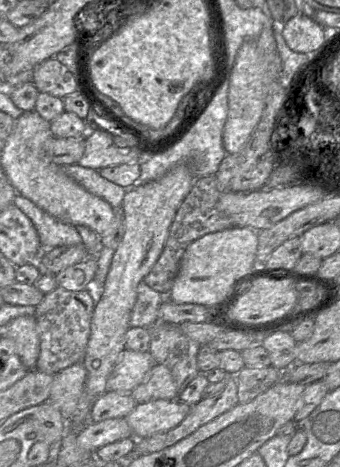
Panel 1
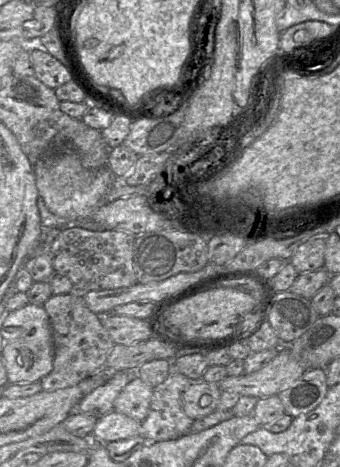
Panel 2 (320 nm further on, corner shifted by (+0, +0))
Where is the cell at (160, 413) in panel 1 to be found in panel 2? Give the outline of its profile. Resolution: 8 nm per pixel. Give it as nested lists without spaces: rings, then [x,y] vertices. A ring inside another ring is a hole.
[[[115,410],[98,417],[93,436],[103,443],[141,435],[141,422]]]

